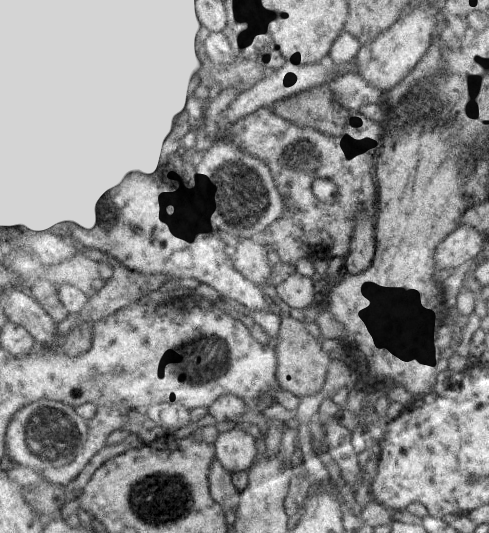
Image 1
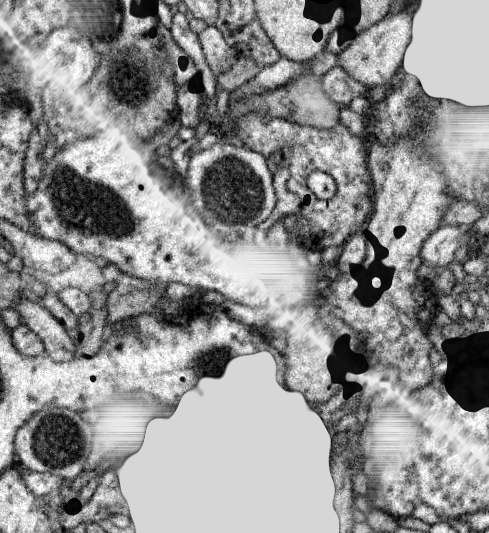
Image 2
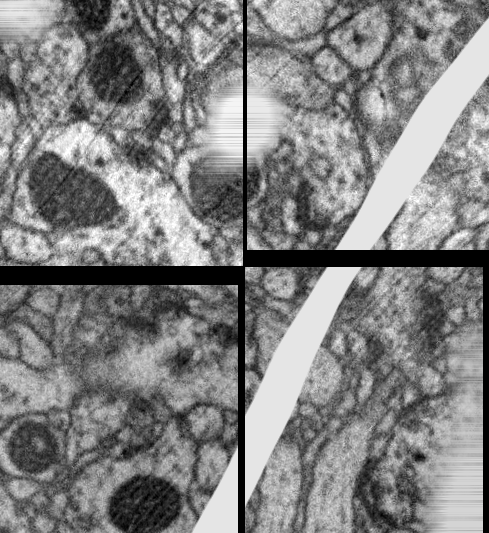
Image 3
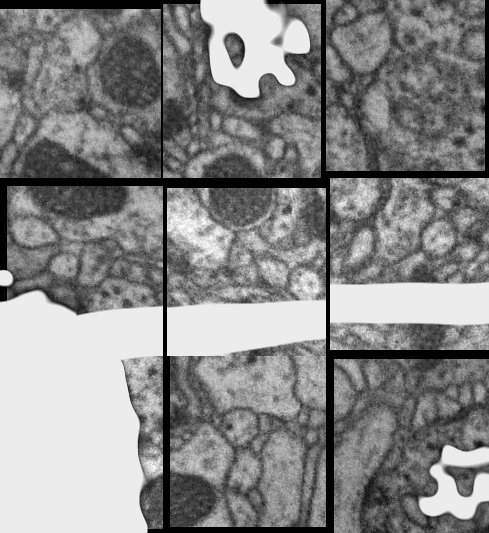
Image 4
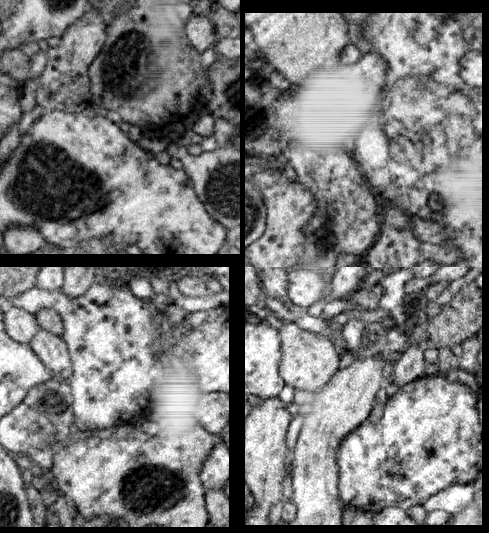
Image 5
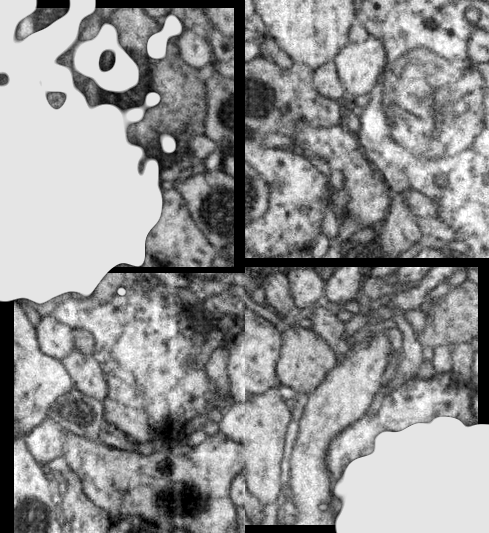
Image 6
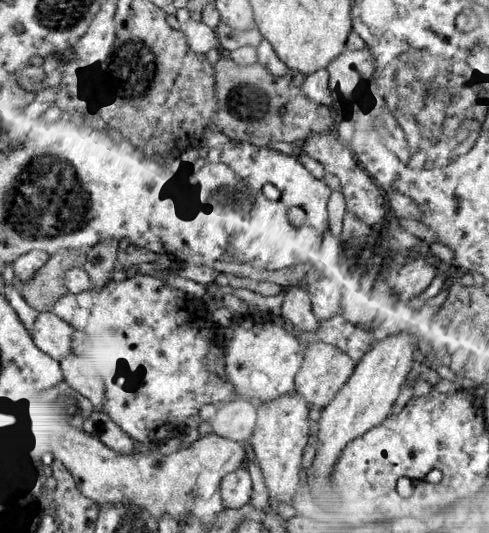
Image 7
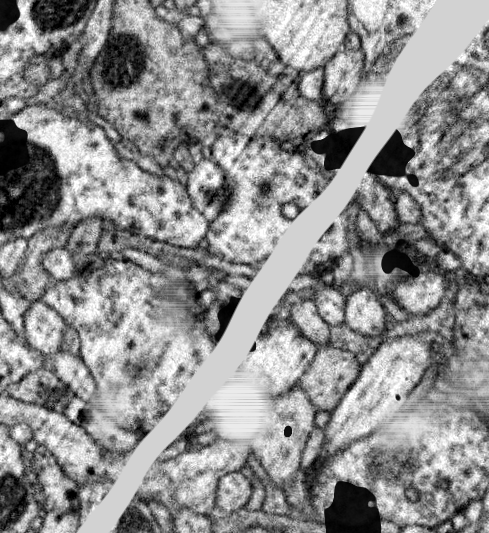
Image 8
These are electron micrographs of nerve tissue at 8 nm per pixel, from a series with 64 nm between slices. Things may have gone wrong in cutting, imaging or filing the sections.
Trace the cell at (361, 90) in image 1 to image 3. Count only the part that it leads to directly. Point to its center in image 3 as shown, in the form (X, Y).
(327, 65)

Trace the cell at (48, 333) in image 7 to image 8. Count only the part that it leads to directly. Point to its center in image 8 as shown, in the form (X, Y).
(44, 329)

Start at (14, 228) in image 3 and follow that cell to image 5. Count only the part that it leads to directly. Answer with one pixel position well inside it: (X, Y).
(20, 242)

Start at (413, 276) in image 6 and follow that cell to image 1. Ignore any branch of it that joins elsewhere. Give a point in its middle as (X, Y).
(462, 245)

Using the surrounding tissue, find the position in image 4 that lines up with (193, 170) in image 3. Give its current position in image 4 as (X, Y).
(204, 171)

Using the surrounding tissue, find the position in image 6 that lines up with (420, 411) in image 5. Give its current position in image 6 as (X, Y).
(417, 410)

